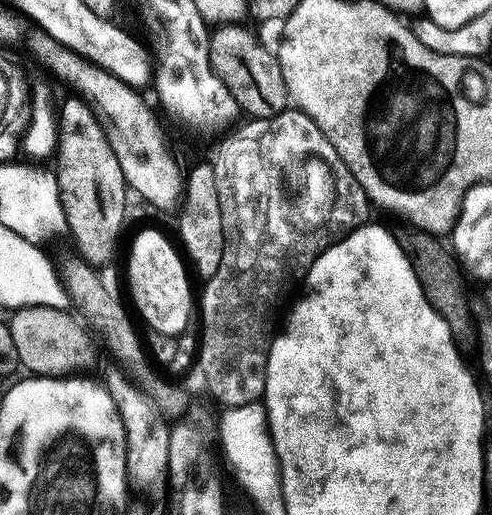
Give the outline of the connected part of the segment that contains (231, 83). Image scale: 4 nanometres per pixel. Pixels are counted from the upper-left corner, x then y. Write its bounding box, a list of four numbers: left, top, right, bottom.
[206,24,271,118]

